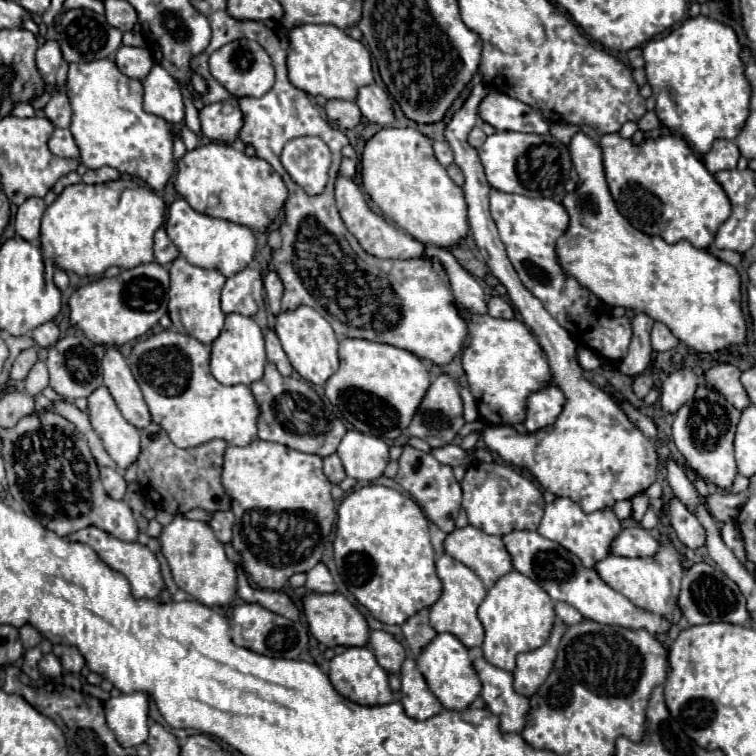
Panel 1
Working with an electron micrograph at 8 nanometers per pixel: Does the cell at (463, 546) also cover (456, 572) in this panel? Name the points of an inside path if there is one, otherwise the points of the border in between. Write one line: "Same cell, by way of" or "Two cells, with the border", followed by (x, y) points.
Two cells, with the border (445, 552), (466, 565), (466, 567), (472, 569), (480, 577), (487, 590)

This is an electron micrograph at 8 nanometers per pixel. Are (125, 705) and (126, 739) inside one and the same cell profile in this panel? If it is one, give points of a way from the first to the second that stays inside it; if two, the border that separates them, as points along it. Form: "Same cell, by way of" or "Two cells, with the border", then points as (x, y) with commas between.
Same cell, by way of (123, 722)

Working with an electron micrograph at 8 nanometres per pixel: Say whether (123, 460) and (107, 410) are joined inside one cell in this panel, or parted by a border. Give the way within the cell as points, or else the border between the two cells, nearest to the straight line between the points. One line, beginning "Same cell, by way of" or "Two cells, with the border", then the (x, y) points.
Same cell, by way of (125, 447), (114, 432)

